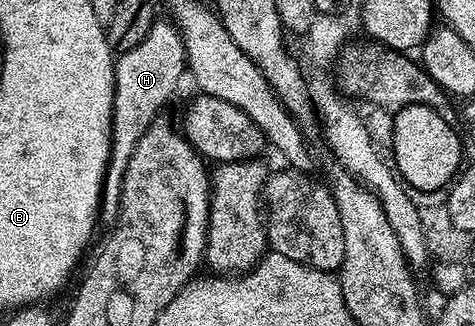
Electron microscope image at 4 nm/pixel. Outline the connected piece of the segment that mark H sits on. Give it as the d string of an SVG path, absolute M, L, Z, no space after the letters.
M167 18L156 19L154 26L149 30L149 34L145 34L145 38L141 38L141 42L138 46L133 46L133 50L128 52L118 53L115 61L115 93L113 94L113 118L111 119L111 157L107 163L107 173L103 178L103 194L101 197L101 212L104 217L114 218L119 213L119 199L121 198L121 182L125 178L125 166L129 166L129 158L133 158L133 149L137 146L137 142L141 140L141 134L145 134L145 130L154 122L154 120L160 119L163 107L171 100L171 95L179 88L179 79L185 76L185 69L187 66L187 51L183 45L183 39L179 33L178 28L175 27L174 23Z

